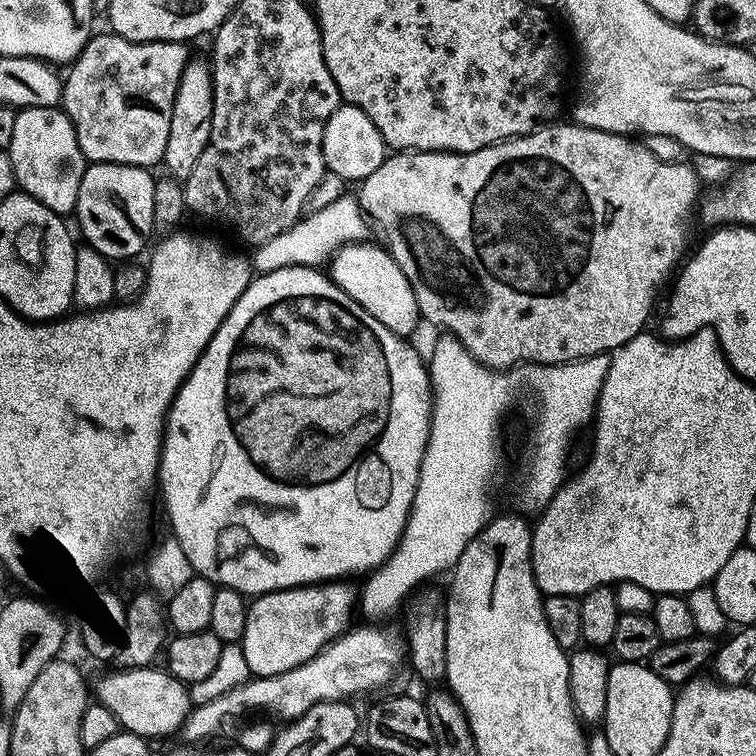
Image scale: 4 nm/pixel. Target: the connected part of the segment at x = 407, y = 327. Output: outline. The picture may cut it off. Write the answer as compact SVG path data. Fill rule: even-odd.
M357 242L345 244L344 247L336 249L330 257L330 275L333 282L343 292L350 294L370 318L378 318L386 330L390 330L396 336L411 337L411 332L419 324L422 317L418 310L418 298L414 298L414 290L410 282L406 282L406 274L402 274L402 266L394 262L394 258L388 254L387 247L379 243Z

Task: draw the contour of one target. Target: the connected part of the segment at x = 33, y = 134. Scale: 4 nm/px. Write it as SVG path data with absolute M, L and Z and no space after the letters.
M53 107L21 111L14 122L14 134L6 151L21 191L60 215L75 211L78 186L88 161L78 146L78 134L74 134L74 126L63 110Z

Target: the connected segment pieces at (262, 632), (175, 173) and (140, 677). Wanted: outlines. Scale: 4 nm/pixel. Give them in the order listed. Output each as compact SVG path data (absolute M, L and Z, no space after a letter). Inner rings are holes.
M325 582L323 584L305 584L302 588L283 588L277 592L266 592L255 597L248 605L246 630L242 641L243 656L253 677L277 676L291 668L305 664L320 651L345 632L353 623L352 611L358 608L358 592L348 582Z
M204 59L190 60L176 88L174 110L171 111L169 137L164 151L163 167L173 179L185 180L202 156L210 140L213 125L213 78L211 65Z
M160 666L147 668L124 668L120 672L112 672L94 684L95 699L106 710L114 713L120 720L123 731L132 732L135 736L153 738L152 736L168 736L171 732L179 733L184 721L194 705L189 696L189 689Z

